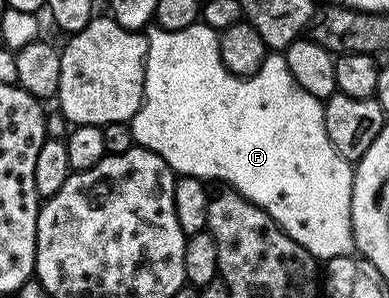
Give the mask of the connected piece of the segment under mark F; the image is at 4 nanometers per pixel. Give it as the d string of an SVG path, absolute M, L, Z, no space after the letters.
M197 23L182 31L153 32L148 37L144 72L144 104L131 119L133 142L159 153L177 175L229 181L235 192L267 211L285 233L317 259L347 257L354 249L352 234L353 166L330 143L324 126L324 107L290 75L286 59L272 51L256 73L239 79L220 62L217 30Z

